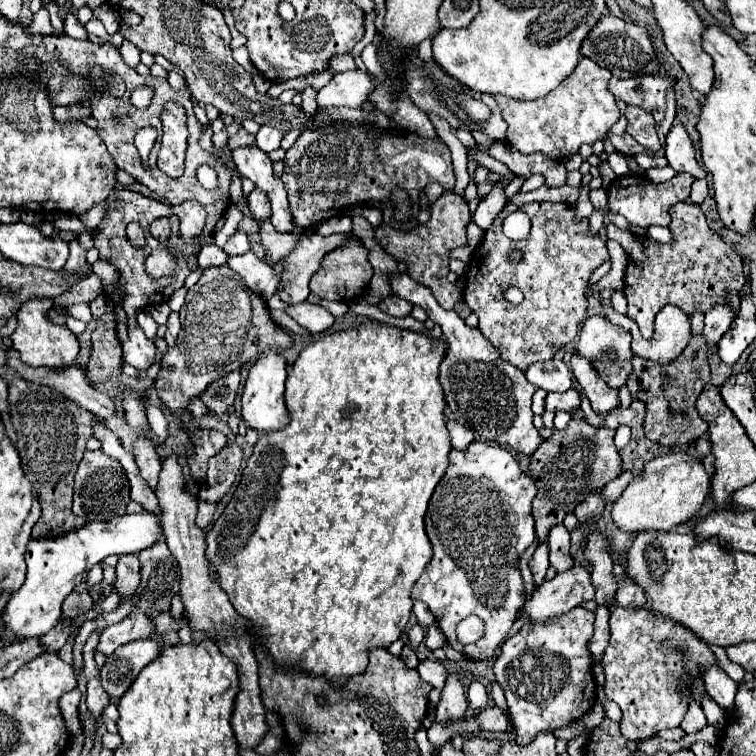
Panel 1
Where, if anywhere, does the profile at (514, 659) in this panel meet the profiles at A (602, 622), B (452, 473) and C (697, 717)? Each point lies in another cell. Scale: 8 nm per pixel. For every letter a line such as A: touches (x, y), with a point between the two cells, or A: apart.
A: touches (590, 638)
B: touches (499, 646)
C: apart

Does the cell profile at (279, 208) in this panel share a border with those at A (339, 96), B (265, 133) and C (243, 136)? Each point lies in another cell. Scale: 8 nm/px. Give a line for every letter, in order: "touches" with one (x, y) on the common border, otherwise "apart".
A: apart
B: touches (261, 149)
C: touches (243, 145)

